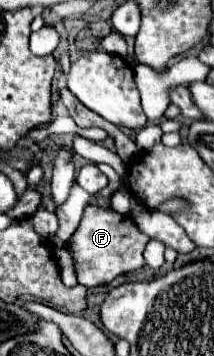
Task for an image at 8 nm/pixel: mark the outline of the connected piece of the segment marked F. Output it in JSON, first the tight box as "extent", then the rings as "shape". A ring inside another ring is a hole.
{"extent":[70,204,148,286],"shape":[[[94,204],[85,208],[79,227],[71,236],[70,250],[76,262],[76,278],[82,286],[100,286],[110,284],[116,276],[138,270],[144,266],[144,248],[148,244],[148,236],[142,234],[130,216],[122,216],[118,212],[102,210]]]}

